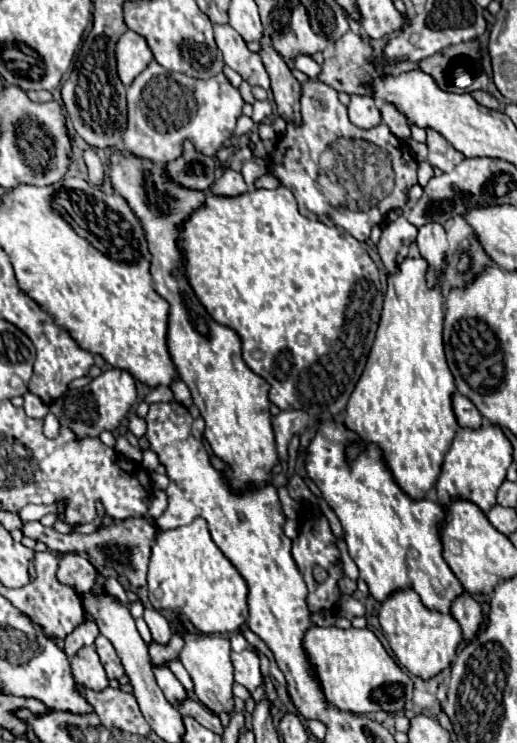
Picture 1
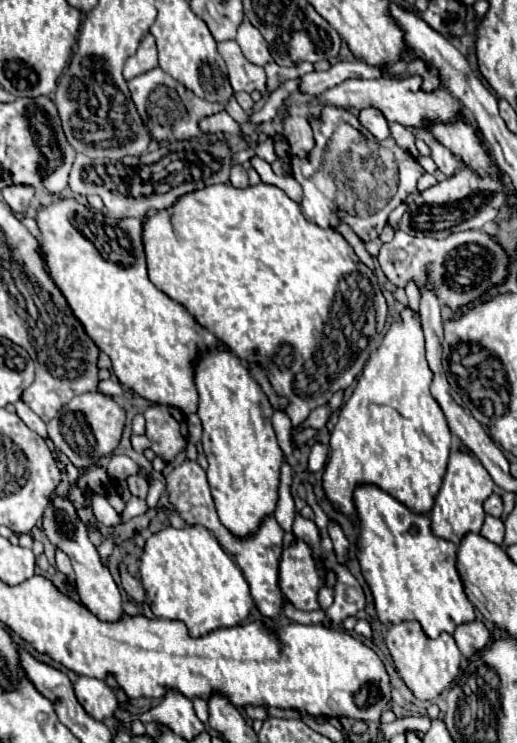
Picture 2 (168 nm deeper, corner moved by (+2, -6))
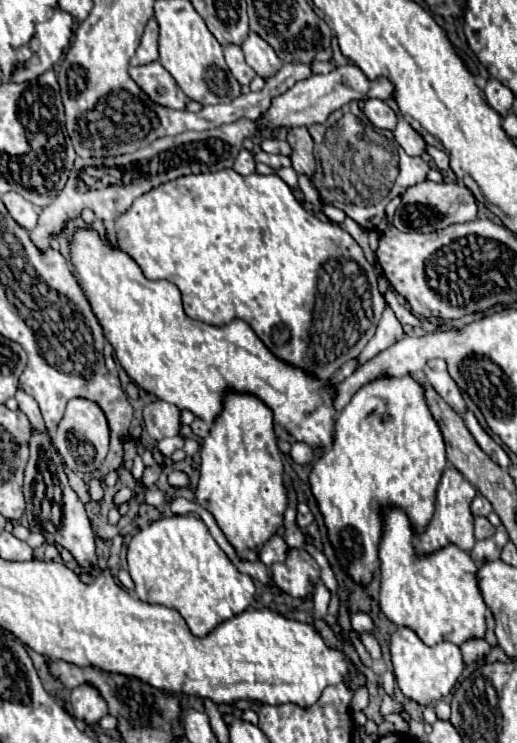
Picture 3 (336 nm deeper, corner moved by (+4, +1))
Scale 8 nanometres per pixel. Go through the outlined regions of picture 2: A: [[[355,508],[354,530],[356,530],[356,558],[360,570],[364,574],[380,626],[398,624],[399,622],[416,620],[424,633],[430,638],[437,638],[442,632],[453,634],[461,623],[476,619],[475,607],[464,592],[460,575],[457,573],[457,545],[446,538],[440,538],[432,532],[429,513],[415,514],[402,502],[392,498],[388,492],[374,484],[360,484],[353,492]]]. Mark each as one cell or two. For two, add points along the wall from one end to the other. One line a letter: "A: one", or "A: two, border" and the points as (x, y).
A: one

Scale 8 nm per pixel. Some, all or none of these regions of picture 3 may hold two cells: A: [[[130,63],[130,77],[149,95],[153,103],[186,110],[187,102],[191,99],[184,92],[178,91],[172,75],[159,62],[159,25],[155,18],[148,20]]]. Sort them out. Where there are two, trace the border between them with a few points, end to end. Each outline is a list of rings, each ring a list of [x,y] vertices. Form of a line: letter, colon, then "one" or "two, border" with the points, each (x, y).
A: two, border (158, 60), (144, 64), (131, 66)

